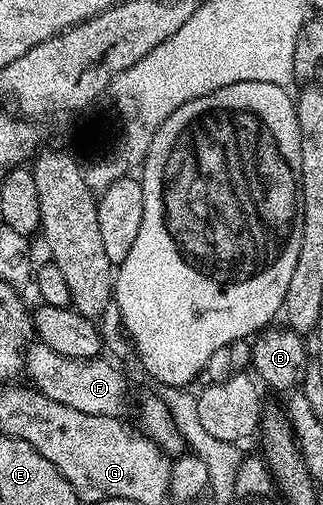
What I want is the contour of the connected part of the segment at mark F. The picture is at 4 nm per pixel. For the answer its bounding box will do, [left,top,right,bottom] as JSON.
[24,342,128,416]

